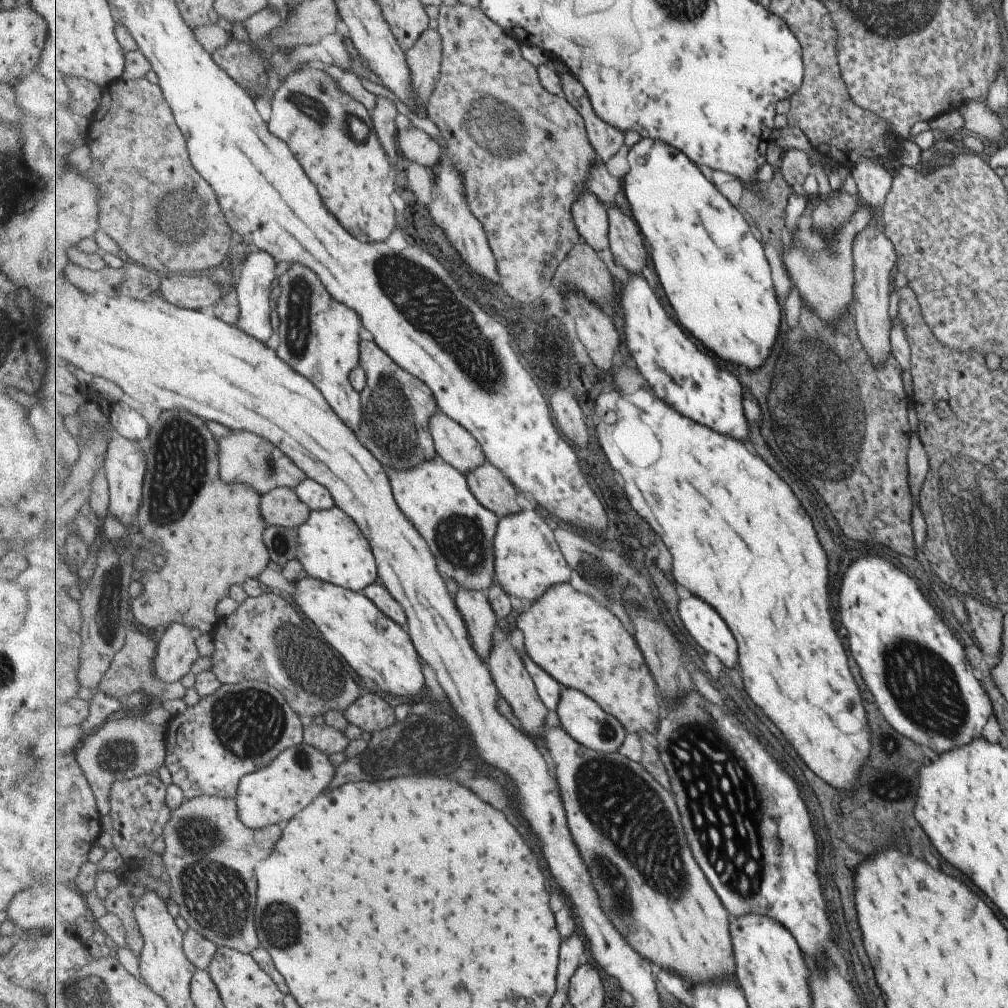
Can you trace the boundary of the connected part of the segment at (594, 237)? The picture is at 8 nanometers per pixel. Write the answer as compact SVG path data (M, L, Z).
M589 189L573 202L573 218L582 239L595 250L610 250L608 207Z

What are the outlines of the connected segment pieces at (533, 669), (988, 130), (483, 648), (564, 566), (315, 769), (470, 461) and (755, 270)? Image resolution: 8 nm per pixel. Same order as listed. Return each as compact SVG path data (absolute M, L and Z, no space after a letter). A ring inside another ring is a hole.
M525 650L521 651L521 654L524 658L526 668L536 684L540 698L544 700L545 707L551 712L557 712L566 687L563 684L560 684L552 675L549 675L543 668L540 668L528 656Z
M969 99L956 112L961 116L962 129L983 136L988 144L997 143L1003 136L1000 118L989 110L985 101Z
M461 587L456 594L456 604L468 624L473 647L485 664L492 653L495 625L501 625L485 592Z
M533 510L501 518L495 539L496 580L516 601L526 599L532 604L540 600L551 586L571 581L571 566L567 564L561 546L549 524Z
M305 742L299 747L284 750L269 766L248 774L240 782L236 800L241 820L253 830L279 822L291 822L291 818L303 812L305 806L309 806L331 784L336 770L326 753Z
M439 412L432 416L430 430L442 457L463 475L485 463L481 444L461 424Z
M641 138L630 148L628 159L630 169L623 180L625 195L679 322L721 358L745 364L751 370L761 368L779 336L781 306L765 248L753 236L739 206L733 206L684 151L667 142Z

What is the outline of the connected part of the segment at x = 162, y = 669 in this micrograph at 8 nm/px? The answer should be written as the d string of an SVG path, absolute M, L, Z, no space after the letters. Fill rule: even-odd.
M177 622L162 633L154 659L154 672L165 682L177 682L191 672L199 658L195 644L198 633L185 622Z

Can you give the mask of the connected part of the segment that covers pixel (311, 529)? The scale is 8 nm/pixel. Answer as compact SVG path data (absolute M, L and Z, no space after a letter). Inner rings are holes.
M306 479L297 486L296 494L313 511L308 522L297 529L296 558L302 565L302 573L310 578L359 593L377 582L380 574L372 544L360 527L340 507L336 507L331 492L319 482Z

